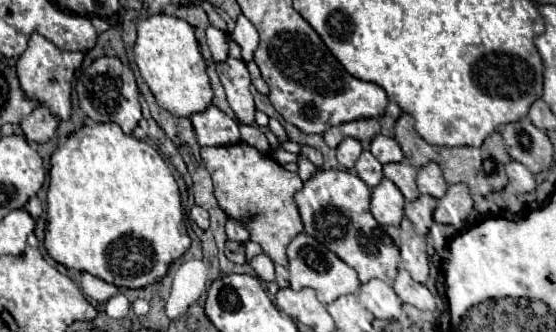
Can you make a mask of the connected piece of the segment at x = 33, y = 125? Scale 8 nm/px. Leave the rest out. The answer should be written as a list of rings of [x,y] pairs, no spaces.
[[[43,105],[35,107],[33,113],[25,121],[21,121],[23,135],[31,143],[45,143],[45,141],[53,139],[57,125],[59,125],[59,119],[53,117],[49,113],[49,109],[43,107]]]

